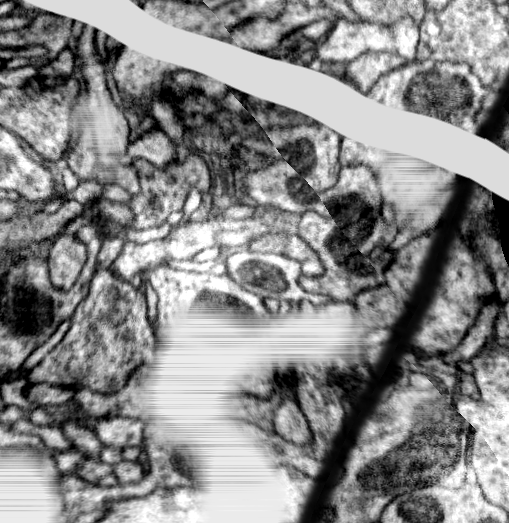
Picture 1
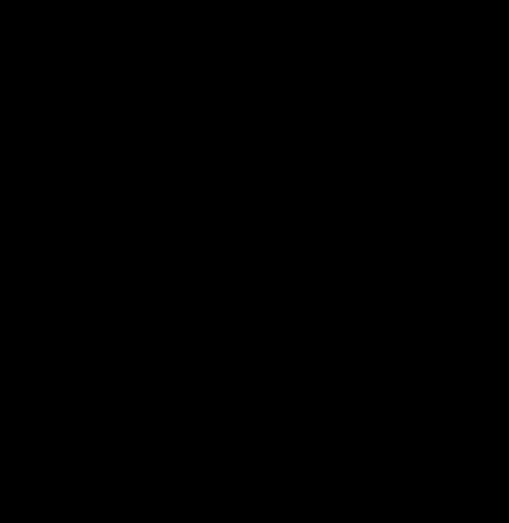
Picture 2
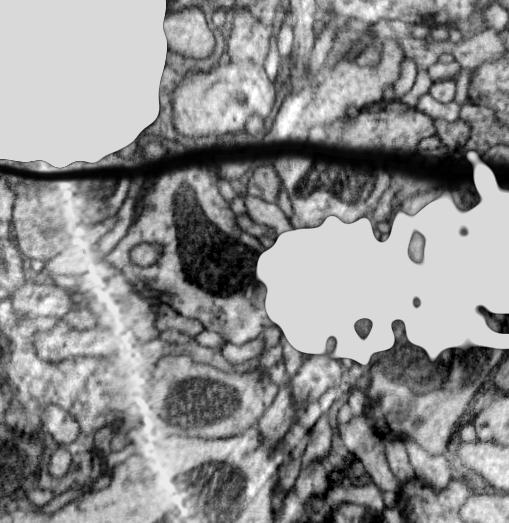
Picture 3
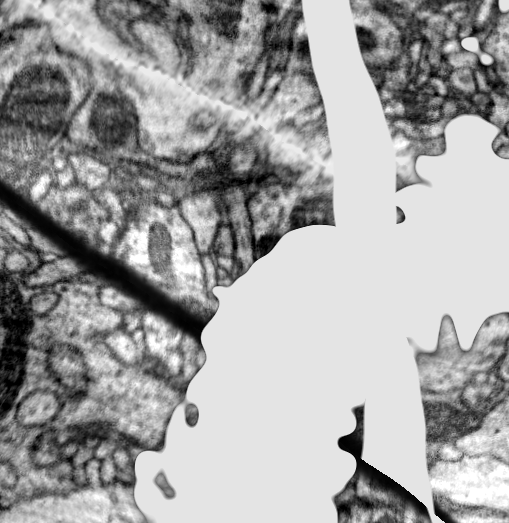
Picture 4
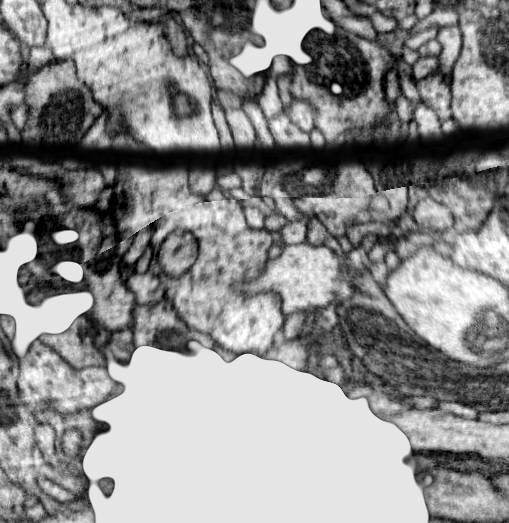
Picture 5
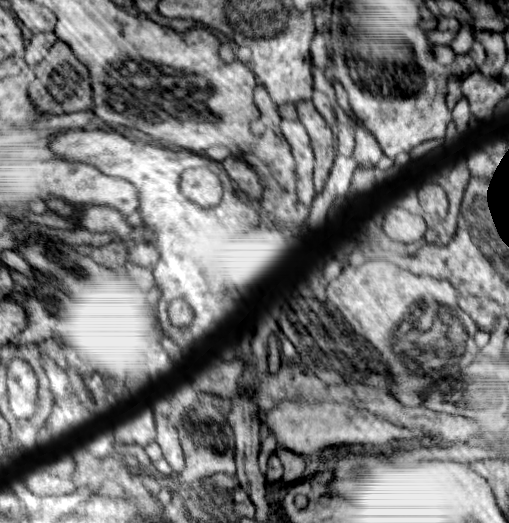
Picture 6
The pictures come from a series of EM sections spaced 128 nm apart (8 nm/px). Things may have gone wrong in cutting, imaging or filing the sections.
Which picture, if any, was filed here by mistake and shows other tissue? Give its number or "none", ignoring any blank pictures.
none

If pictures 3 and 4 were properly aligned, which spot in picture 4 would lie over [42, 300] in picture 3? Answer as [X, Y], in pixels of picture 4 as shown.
[73, 294]

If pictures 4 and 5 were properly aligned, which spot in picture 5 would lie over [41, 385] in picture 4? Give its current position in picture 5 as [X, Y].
[40, 394]

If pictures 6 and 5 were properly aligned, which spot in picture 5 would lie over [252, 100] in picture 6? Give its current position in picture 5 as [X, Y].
[198, 94]

